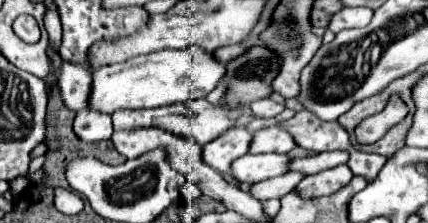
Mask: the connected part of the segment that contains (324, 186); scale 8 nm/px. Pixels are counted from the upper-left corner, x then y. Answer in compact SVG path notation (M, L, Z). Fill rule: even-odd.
M339 165L333 169L325 169L315 175L307 175L293 191L301 195L303 199L315 199L315 197L325 197L333 195L341 187L345 187L351 181L353 173L347 165Z

